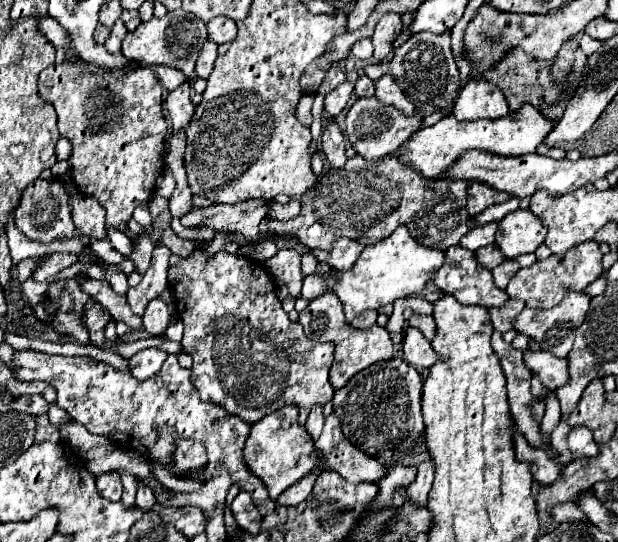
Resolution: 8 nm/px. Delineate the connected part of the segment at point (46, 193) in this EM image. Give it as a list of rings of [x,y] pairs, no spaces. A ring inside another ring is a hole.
[[[36,178],[22,192],[22,200],[16,208],[16,228],[22,230],[30,240],[56,240],[56,238],[72,238],[74,236],[72,222],[72,204],[70,196],[60,180],[42,180]]]

